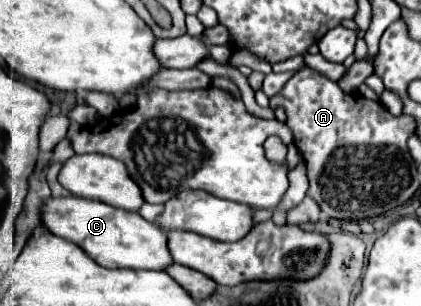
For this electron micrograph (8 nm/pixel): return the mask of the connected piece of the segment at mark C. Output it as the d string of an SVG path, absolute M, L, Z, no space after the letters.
M68 195L68 197L50 197L48 201L44 201L44 205L40 207L40 219L50 233L76 243L86 251L90 259L108 269L126 267L126 269L160 271L172 263L166 233L160 231L160 227L156 227L154 223L140 217L140 213L116 209L102 201Z

